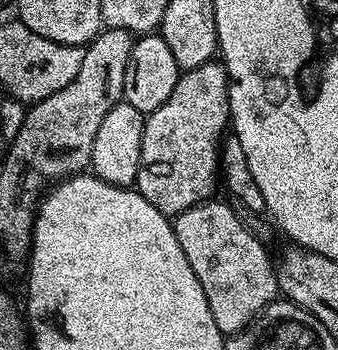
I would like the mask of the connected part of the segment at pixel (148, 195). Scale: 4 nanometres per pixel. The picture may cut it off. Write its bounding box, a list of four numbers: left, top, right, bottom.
[135,62,230,218]

